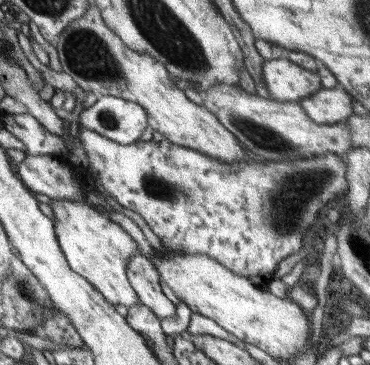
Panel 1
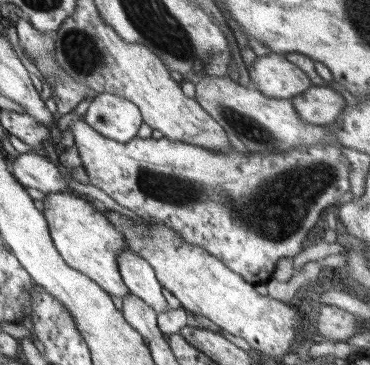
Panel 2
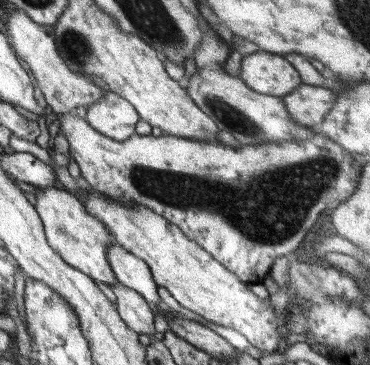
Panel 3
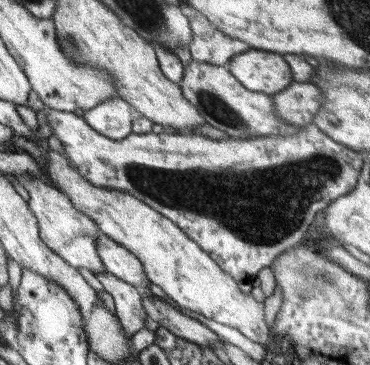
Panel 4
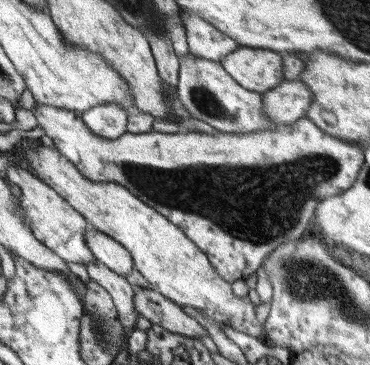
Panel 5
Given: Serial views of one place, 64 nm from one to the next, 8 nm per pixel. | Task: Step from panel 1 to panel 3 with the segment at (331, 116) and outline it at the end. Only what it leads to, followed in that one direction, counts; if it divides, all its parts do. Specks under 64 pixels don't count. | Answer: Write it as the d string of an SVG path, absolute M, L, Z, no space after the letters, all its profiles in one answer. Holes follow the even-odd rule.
M297 86L293 92L279 96L285 104L285 110L303 128L317 128L323 122L323 116L331 110L335 94L317 86Z

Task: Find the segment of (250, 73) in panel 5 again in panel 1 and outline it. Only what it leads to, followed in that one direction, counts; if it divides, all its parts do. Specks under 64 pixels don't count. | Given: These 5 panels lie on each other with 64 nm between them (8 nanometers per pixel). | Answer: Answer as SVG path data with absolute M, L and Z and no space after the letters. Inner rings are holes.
M273 58L261 64L261 84L275 102L297 102L321 88L319 74L311 74L287 58Z

